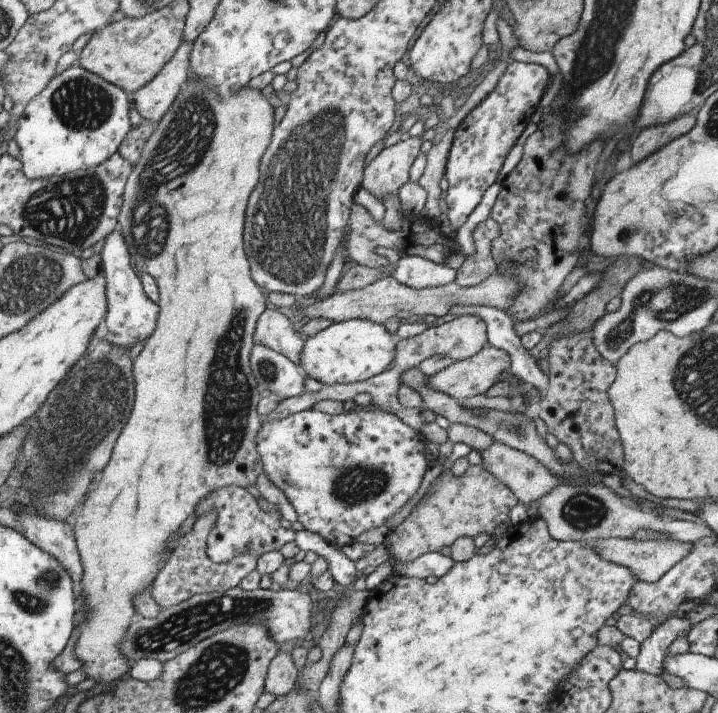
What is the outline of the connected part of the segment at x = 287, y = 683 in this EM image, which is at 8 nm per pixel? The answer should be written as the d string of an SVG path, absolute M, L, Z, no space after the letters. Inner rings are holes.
M280 649L270 661L265 691L277 697L284 696L293 690L298 675L291 652L284 652Z

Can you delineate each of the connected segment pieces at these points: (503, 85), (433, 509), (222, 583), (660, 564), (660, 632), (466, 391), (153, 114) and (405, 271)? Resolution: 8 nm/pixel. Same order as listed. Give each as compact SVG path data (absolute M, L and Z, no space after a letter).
M510 60L506 71L499 79L494 90L471 110L458 125L455 130L445 170L446 180L448 180L449 184L445 199L446 206L448 206L446 216L450 221L452 229L457 231L468 220L468 216L480 204L484 192L496 182L506 155L510 152L518 137L524 132L526 126L530 124L530 118L536 112L548 82L549 71L546 70L546 67L536 63L521 63Z
M470 464L461 476L455 476L451 470L445 471L435 477L429 488L407 519L388 535L390 558L397 563L440 552L441 548L448 548L460 537L474 538L482 532L492 536L500 524L510 520L510 509L519 502L515 492L481 464Z
M210 511L196 520L189 532L180 540L178 547L172 552L170 560L166 562L166 568L162 568L162 572L156 576L156 580L150 588L150 594L158 606L165 609L188 600L194 595L238 587L240 580L256 568L258 557L252 555L238 555L229 563L213 563L205 555L207 536L212 525L216 522L216 517L216 513Z
M614 537L591 540L588 541L588 544L601 559L629 568L634 575L638 576L640 581L647 583L660 580L675 564L678 564L685 556L690 555L693 547L693 543L675 541L674 539L668 541L638 541Z
M668 617L659 625L654 626L651 635L641 642L635 669L661 676L664 672L665 656L674 640L686 635L694 625L685 617Z
M484 345L484 348L474 356L462 359L457 363L446 367L444 370L429 376L429 385L436 390L444 391L448 396L462 400L462 398L472 398L477 394L485 394L490 390L505 373L511 372L510 355L501 348Z
M182 41L175 55L142 88L134 91L132 107L143 119L158 122L172 106L183 82L189 76L189 60L194 42Z
M406 255L399 260L393 277L400 284L425 289L449 285L455 280L456 271L422 255Z

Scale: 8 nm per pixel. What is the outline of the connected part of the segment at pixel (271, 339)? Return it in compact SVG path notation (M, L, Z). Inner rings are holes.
M268 305L258 319L253 342L286 355L294 364L299 364L300 351L305 337L293 330L292 315Z

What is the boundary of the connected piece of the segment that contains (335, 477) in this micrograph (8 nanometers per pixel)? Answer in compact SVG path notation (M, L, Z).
M308 409L296 413L291 418L282 419L273 423L264 423L261 425L260 432L257 434L257 451L263 462L263 472L268 478L286 495L286 498L291 502L297 512L297 520L304 526L306 530L319 534L326 542L333 544L336 547L343 547L350 543L355 538L358 538L362 532L376 528L384 524L386 518L396 514L408 502L416 490L418 490L422 477L425 475L427 468L432 466L432 463L426 461L424 455L425 438L422 434L418 434L413 428L404 424L403 420L397 417L396 414L387 413L382 410L374 411L342 411L337 415L329 415Z

